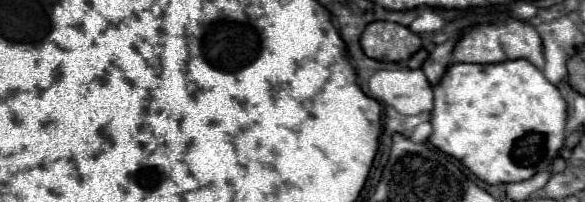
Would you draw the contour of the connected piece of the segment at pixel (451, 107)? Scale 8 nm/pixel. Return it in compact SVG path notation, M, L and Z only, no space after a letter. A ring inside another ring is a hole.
M525 58L505 60L497 64L451 64L443 80L433 88L435 108L431 112L433 134L429 142L441 152L461 160L475 176L489 184L521 182L545 170L565 142L567 102L559 88Z

